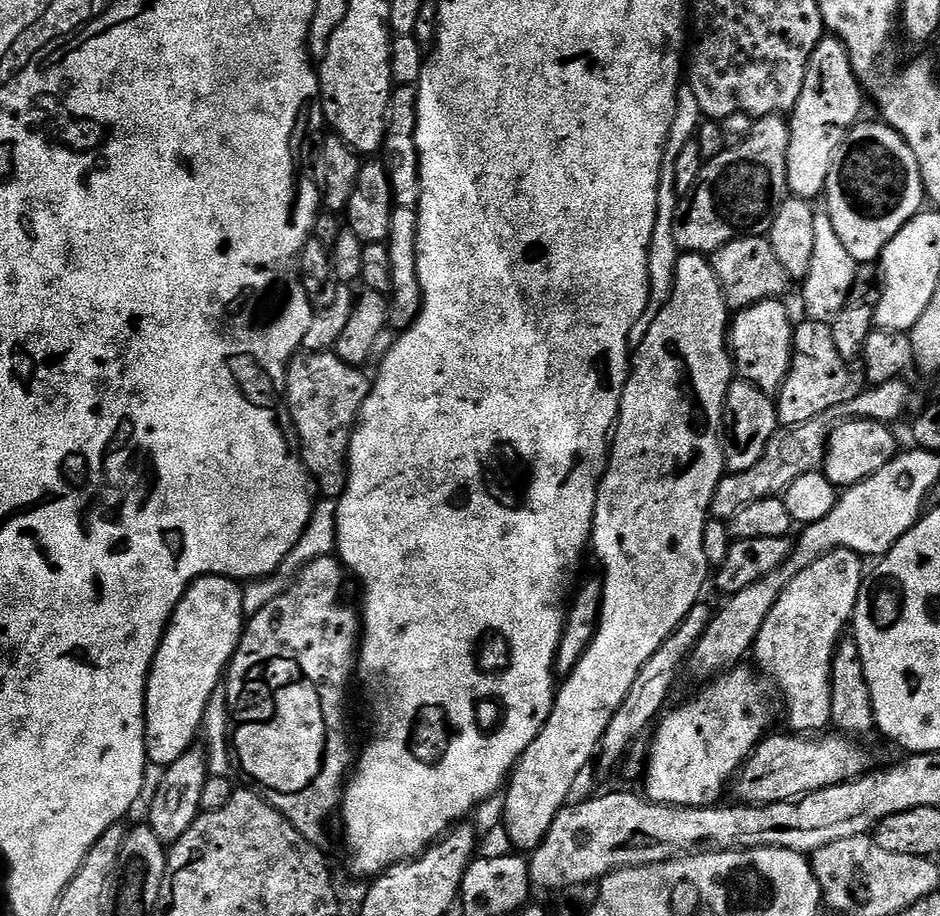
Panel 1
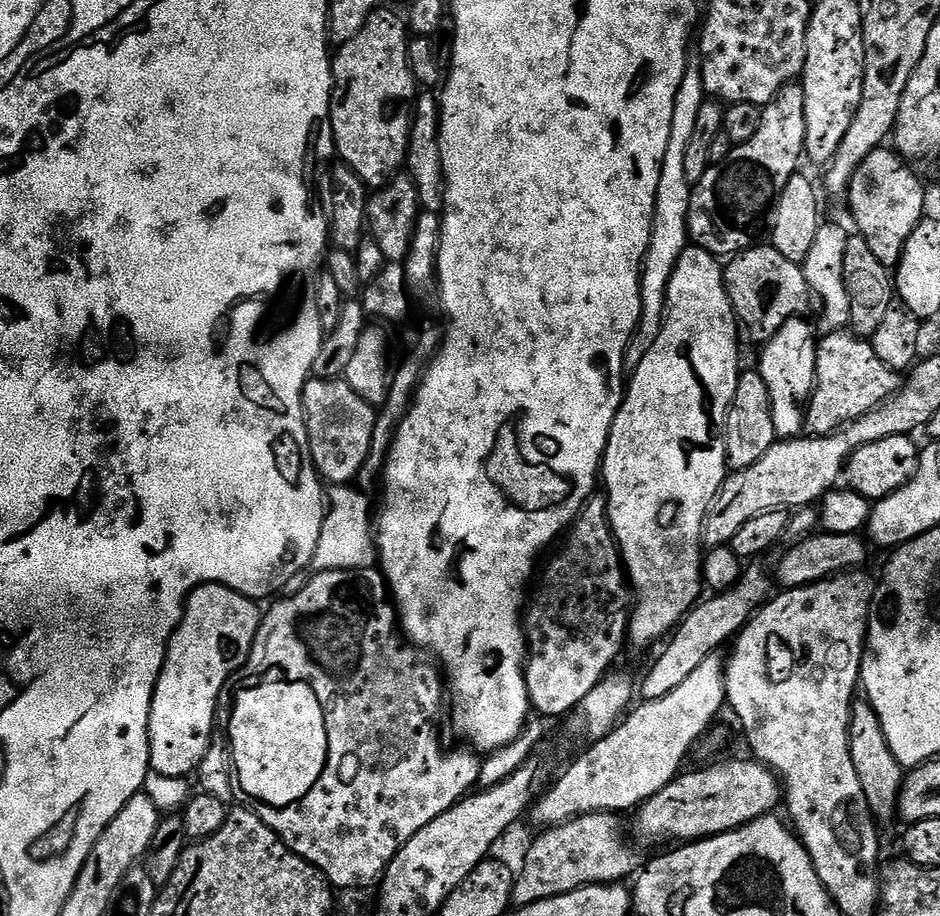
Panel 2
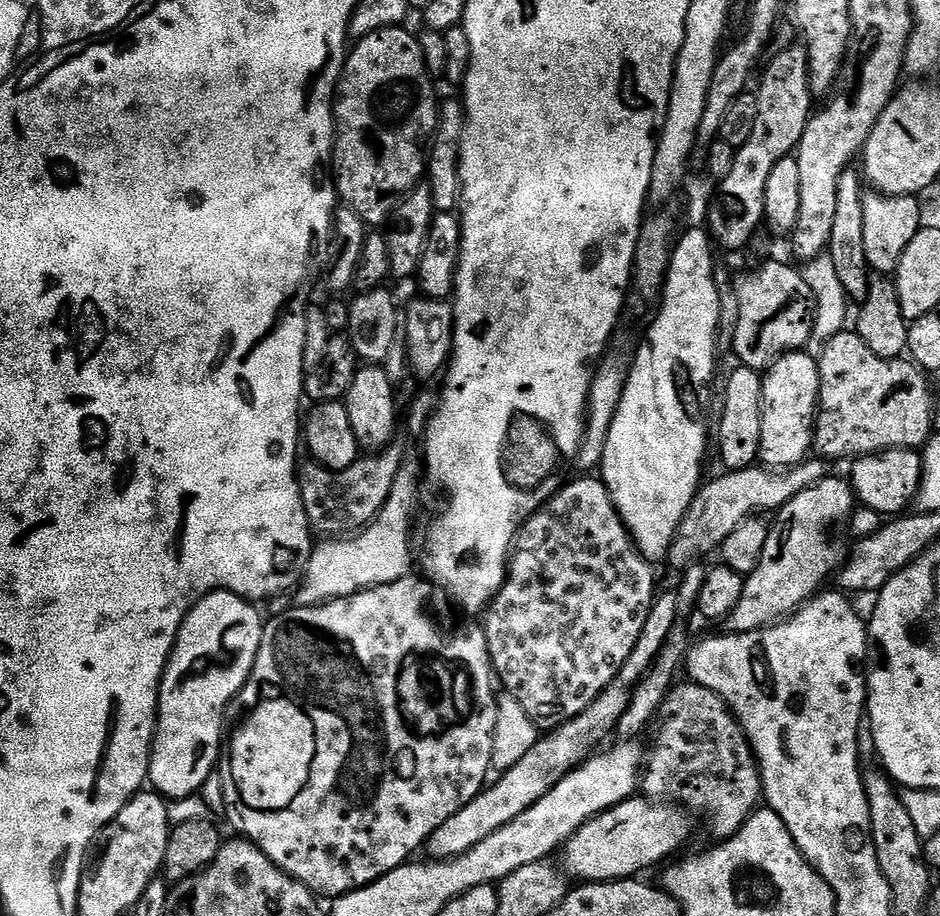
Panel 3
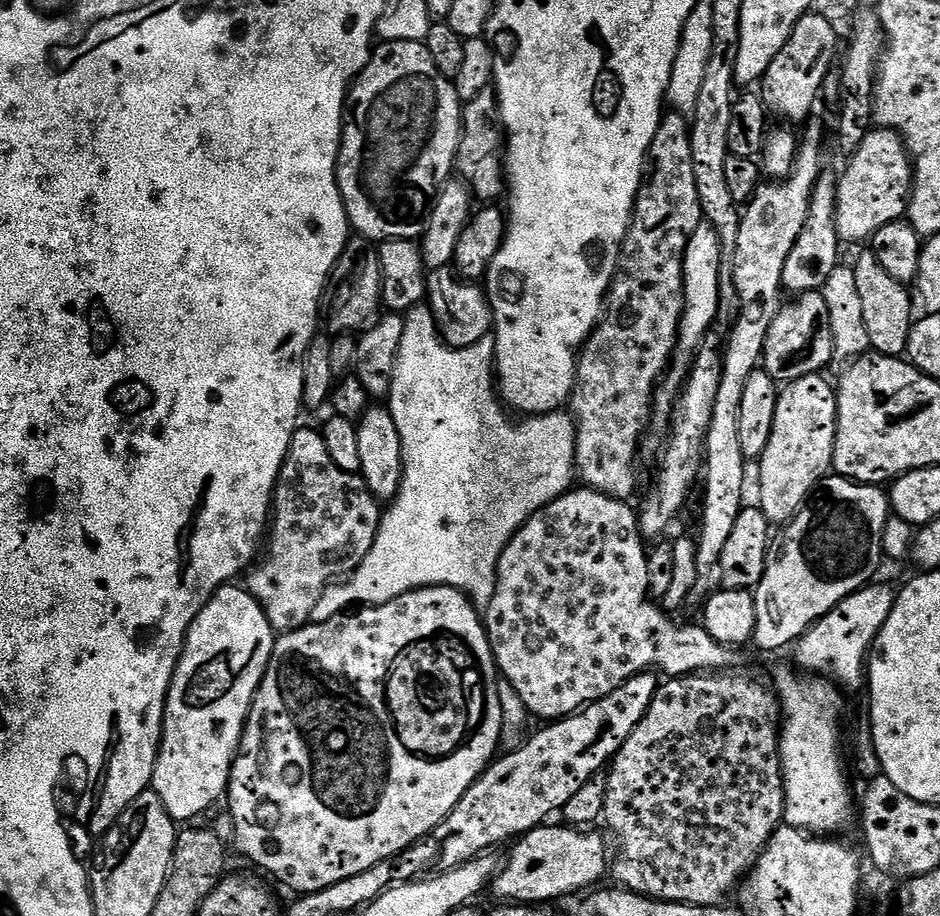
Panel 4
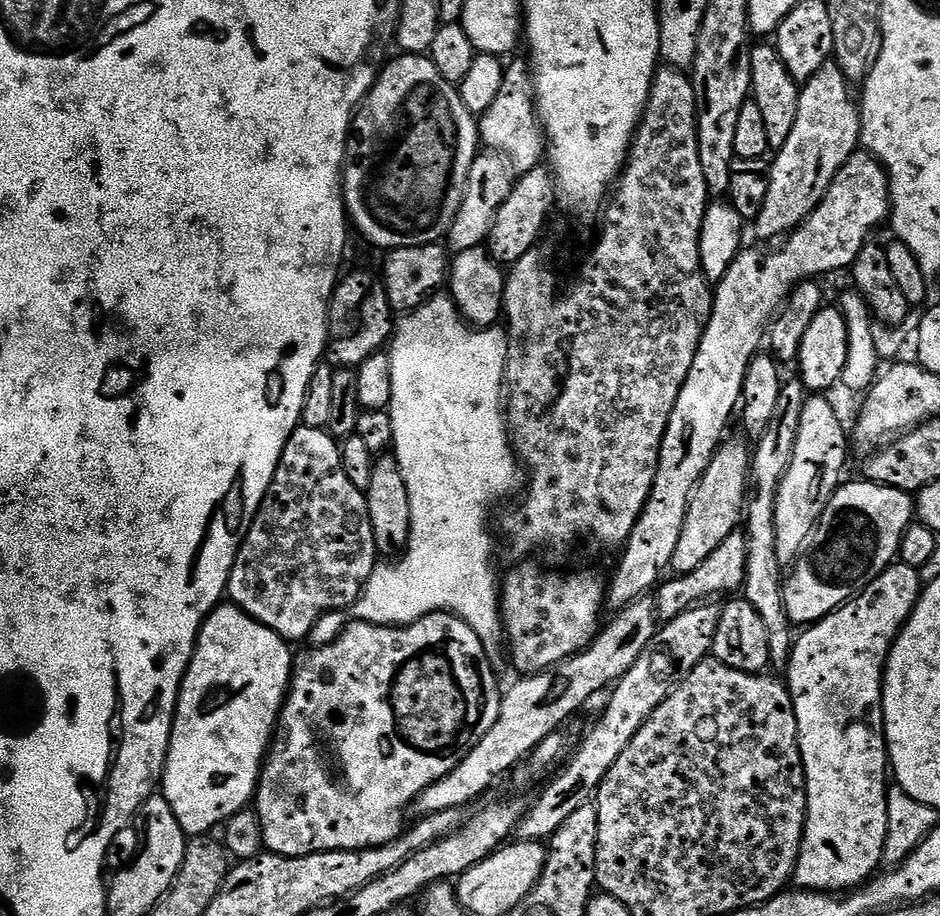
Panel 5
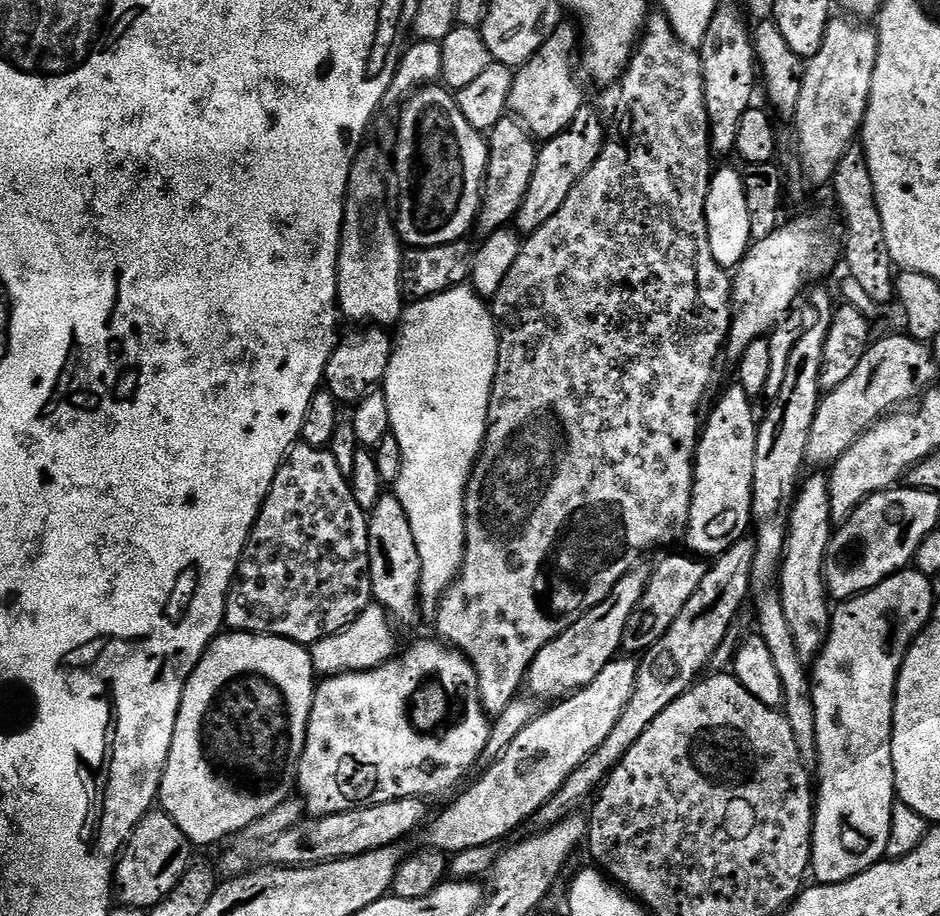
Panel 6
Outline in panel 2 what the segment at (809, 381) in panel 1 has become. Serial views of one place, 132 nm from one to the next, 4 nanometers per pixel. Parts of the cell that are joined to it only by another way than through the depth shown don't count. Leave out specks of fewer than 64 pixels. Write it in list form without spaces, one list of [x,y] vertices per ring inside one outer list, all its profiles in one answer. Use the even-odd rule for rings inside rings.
[[[848,330],[823,333],[816,345],[816,388],[804,414],[804,432],[809,436],[825,436],[848,420],[862,418],[862,414],[883,404],[901,383],[901,377],[874,354],[867,339]]]

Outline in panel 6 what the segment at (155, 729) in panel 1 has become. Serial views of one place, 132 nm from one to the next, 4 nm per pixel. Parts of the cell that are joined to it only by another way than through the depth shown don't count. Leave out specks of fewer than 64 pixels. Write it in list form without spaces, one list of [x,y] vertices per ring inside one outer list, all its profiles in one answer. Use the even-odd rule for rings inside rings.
[[[225,631],[216,637],[212,644],[202,654],[198,666],[190,674],[190,678],[184,687],[182,702],[178,710],[178,718],[174,726],[174,738],[170,746],[168,761],[164,767],[164,777],[160,783],[160,794],[158,804],[163,811],[167,812],[171,820],[182,830],[182,834],[188,836],[193,845],[207,846],[216,843],[220,839],[232,838],[243,833],[258,818],[270,814],[274,806],[278,806],[283,800],[289,799],[290,792],[284,788],[272,788],[272,780],[276,780],[288,767],[295,765],[304,751],[310,712],[314,702],[314,694],[318,683],[318,674],[312,669],[312,653],[305,645],[295,644],[292,640],[278,638],[277,636],[257,636],[255,632]]]

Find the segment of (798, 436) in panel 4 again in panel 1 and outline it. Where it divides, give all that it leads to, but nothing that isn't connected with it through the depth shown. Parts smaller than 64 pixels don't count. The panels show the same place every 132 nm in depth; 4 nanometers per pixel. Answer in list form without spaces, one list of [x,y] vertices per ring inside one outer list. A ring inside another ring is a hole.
[[[780,298],[763,300],[749,308],[739,309],[730,320],[728,346],[735,375],[769,394],[779,393],[792,365],[794,319],[784,302]]]

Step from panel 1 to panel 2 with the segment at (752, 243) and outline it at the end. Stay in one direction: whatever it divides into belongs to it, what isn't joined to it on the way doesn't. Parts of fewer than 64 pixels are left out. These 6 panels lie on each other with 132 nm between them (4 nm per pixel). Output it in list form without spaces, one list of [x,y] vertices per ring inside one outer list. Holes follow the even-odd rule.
[[[771,246],[747,248],[729,260],[732,261],[724,268],[724,289],[736,311],[739,331],[743,335],[745,332],[756,346],[763,345],[787,320],[809,315],[808,307],[812,300],[814,304],[814,293],[806,282],[801,265],[790,262],[790,258],[782,258],[782,254]]]

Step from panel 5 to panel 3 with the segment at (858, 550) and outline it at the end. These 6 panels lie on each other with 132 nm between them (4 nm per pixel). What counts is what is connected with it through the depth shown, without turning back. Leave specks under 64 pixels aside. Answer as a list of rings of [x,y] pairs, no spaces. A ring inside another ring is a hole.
[[[826,478],[802,490],[775,513],[776,524],[774,520],[766,538],[766,550],[762,550],[762,558],[758,566],[746,577],[744,593],[742,598],[738,598],[738,606],[728,615],[726,627],[729,633],[757,632],[760,628],[768,628],[772,624],[780,623],[781,620],[791,616],[796,609],[801,608],[807,600],[817,595],[827,585],[824,583],[831,576],[833,579],[844,567],[850,555],[849,524],[858,508],[858,501],[847,479],[832,479]]]

